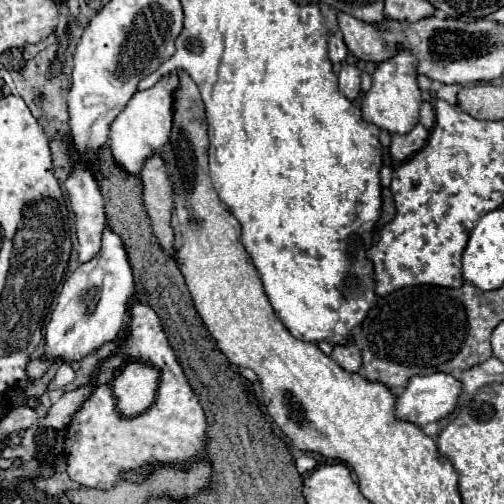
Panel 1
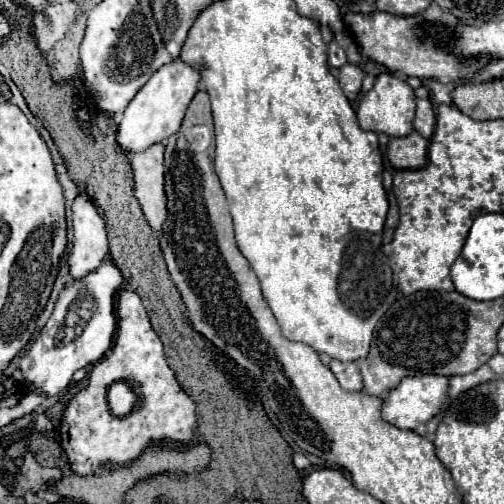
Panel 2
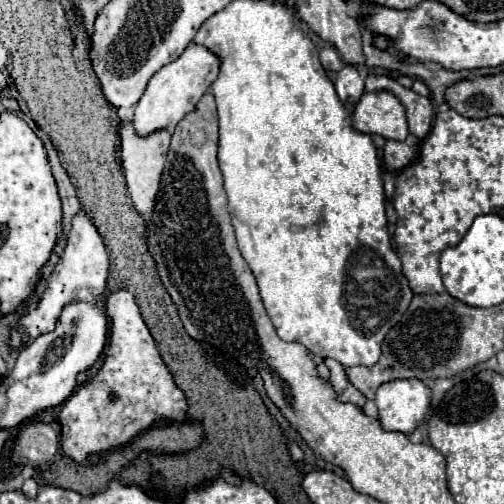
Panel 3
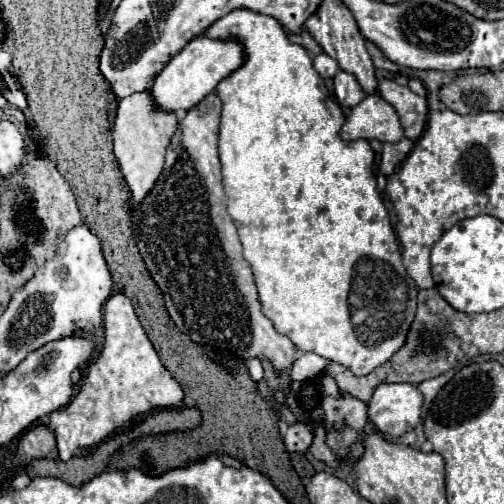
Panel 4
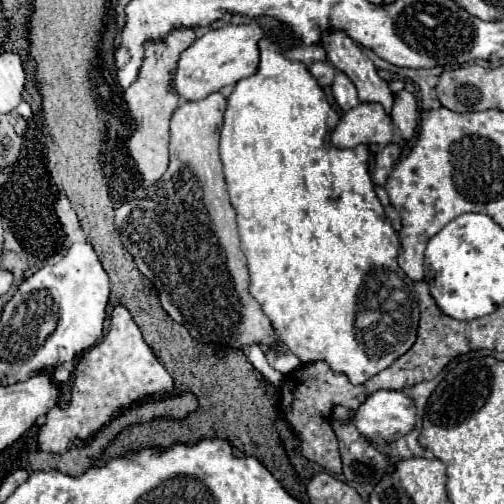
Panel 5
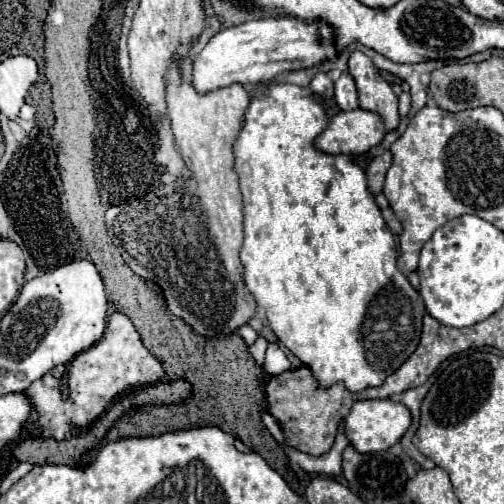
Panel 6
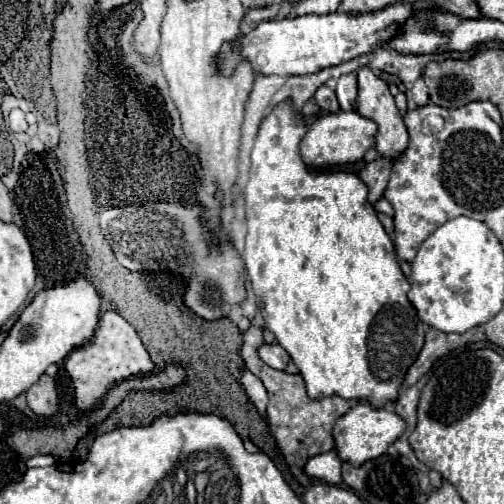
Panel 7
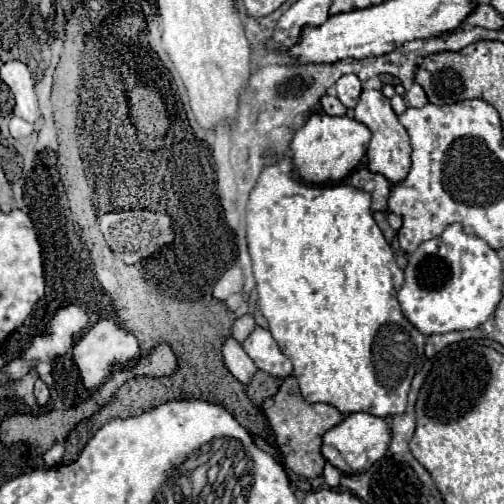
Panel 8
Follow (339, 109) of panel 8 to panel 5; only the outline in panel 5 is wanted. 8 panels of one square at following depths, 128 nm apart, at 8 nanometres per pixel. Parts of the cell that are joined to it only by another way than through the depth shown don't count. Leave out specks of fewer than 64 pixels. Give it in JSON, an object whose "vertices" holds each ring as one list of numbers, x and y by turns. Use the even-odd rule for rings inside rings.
{"vertices":[[328,60,326,62,314,62,310,66,310,72,318,80,320,86,330,86,332,80,334,80,334,76,336,76,336,70,334,70,334,66]]}

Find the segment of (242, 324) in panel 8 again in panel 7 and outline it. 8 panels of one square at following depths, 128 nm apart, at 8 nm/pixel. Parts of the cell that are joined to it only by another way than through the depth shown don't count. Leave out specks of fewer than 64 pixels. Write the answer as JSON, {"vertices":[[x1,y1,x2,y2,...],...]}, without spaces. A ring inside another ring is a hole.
{"vertices":[[252,326,248,332,242,334,242,338,244,338,242,358,246,362,246,368,254,376,258,376,262,380,264,388,268,390,268,426,282,450,286,462,290,466,294,466,294,462,296,462,296,466,304,466,308,462,308,458,332,450,334,448,334,438,332,438,334,422,340,416,344,416,360,400,344,400,340,396,328,396,322,400,308,398,302,374,278,372,260,360,258,348,260,348,260,344,264,344,264,336,262,336,260,328]]}

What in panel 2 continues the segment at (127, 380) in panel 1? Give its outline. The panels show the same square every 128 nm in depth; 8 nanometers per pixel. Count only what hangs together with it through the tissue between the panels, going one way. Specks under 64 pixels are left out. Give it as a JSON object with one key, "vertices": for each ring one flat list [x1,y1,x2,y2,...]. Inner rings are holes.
{"vertices":[[116,382,108,389,107,400,113,414,124,417,140,404,140,394,128,382]]}

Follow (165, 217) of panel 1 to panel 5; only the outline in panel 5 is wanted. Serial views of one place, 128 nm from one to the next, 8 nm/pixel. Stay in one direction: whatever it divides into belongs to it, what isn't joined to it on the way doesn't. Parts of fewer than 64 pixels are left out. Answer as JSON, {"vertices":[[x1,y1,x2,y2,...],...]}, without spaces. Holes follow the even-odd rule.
{"vertices":[[178,28,178,30,172,30,164,40,148,42,140,74,138,74,136,82,128,90,124,90,124,100,128,104,130,116,136,122,134,132,128,138,124,138,124,146,130,154,130,158,134,160,134,168,142,178,143,187,149,187,160,180,160,176,168,168,168,138,170,138,168,122,170,122,174,110,180,106,180,98,172,90,172,72,176,68,180,54,194,40,196,40,194,30]]}

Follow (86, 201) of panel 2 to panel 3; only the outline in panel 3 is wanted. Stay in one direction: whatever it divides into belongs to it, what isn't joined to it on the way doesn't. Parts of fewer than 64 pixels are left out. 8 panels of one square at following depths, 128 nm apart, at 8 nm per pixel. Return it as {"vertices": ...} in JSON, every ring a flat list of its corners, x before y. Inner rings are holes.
{"vertices":[[78,212,72,220,72,230,68,234,68,244,64,254,58,260,58,266,54,268,48,288,44,290,40,302,36,308,28,310,26,314,22,314,20,318,14,320,12,324,12,344,14,348,20,346,22,340,22,330,16,330,18,326,22,326,26,330,26,334,30,338,36,338,44,332,52,332,54,324,60,316,60,310,76,300,96,300,98,296,104,294,106,288,106,276,108,276,108,254,104,248,104,242,96,230,96,226,90,222,90,216,84,212]]}

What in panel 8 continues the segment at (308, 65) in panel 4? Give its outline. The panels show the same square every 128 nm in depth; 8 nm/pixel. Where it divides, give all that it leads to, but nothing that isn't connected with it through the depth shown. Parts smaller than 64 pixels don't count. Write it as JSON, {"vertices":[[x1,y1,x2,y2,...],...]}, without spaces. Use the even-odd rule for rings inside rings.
{"vertices":[[282,158,276,162,264,164,256,186,250,192,248,200,248,226,246,226,246,240,248,240,248,252,252,258,252,270,256,278,256,290,260,298,260,310,268,322,268,330,272,332,274,340,278,342,280,350,292,360,294,366,294,376,300,382,300,390,306,402,328,402,336,406,342,414,352,414,352,412,368,412,380,418,402,414,406,410,406,396,410,390,410,382,420,368,422,356,424,356,424,334,406,320,406,316,400,312,400,304,396,300,396,292,400,290,400,284,404,284,404,272,396,266,394,252,390,244,386,242,382,230,372,218,370,210,370,196,368,192,360,192,358,188,352,188,346,182,340,184,330,184,330,186,312,186,302,180,296,180,290,172,294,170,292,158]]}

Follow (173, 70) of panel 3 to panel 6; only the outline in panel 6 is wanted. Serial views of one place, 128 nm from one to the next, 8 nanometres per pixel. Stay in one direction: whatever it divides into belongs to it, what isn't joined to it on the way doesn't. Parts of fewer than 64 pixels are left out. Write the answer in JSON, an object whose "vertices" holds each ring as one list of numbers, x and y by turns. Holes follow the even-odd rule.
{"vertices":[[268,16,216,32,192,60,190,84,198,94,208,94,238,82,244,86,268,82,282,72,310,68,330,58,336,58,332,26,324,22,306,24,292,16]]}

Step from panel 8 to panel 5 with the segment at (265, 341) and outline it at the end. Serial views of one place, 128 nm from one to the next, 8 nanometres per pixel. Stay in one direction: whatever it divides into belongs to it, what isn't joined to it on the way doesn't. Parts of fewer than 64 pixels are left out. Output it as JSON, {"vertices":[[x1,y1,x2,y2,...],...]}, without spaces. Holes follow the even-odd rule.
{"vertices":[[272,348,266,352,266,358,268,358,268,364,272,368,280,370,282,374,290,374,292,370,296,370,302,364,294,354,280,354,280,352,272,350]]}

